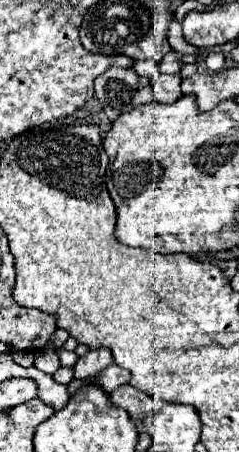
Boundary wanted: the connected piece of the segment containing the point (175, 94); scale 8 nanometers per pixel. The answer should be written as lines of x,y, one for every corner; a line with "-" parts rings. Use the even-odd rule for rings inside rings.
159,75
151,79
151,85
155,89
155,101
157,103
173,103
181,97
181,75

